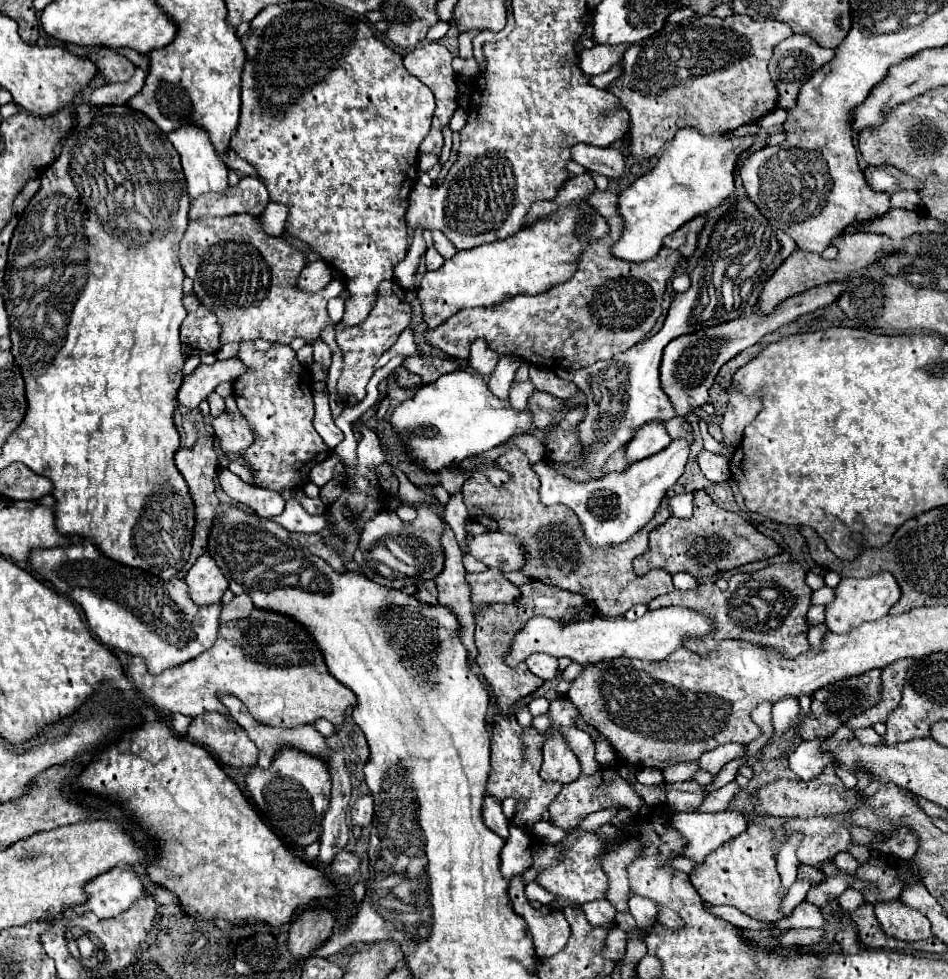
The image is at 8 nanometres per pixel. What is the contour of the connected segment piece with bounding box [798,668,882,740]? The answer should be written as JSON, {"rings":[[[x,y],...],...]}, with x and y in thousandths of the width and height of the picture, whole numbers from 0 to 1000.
{"rings":[[[928,682],[911,686],[907,691],[901,693],[892,693],[888,697],[880,697],[871,703],[865,703],[857,709],[857,723],[854,729],[848,733],[848,737],[844,740],[844,754],[846,756],[861,756],[861,754],[871,754],[876,750],[880,750],[897,731],[903,731],[905,727],[911,727],[914,723],[920,723],[922,719],[926,719],[926,715],[930,713],[930,695],[928,695]]]}

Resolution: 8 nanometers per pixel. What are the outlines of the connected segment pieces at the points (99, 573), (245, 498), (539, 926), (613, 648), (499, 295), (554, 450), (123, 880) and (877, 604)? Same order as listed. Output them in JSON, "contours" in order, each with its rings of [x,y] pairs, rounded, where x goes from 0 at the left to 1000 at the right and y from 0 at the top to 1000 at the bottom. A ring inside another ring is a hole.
{"contours":[[[[93,552],[74,556],[72,560],[36,562],[32,576],[61,607],[84,617],[95,644],[101,646],[108,658],[154,672],[158,688],[169,688],[177,680],[203,674],[228,654],[234,619],[205,617],[194,590],[171,592],[148,580],[124,576]]],[[[241,478],[232,480],[230,490],[232,490],[234,501],[245,511],[266,519],[276,529],[293,527],[300,521],[300,511],[297,511],[297,507],[293,503],[287,503],[287,501],[281,501],[281,498],[272,498],[272,496],[264,496],[259,492],[255,492],[249,484],[245,484]]],[[[542,895],[538,899],[536,913],[540,919],[542,932],[549,934],[557,944],[557,950],[559,950],[561,960],[563,960],[565,977],[576,979],[576,977],[591,972],[601,958],[601,944],[597,942],[595,934],[581,927],[579,927],[579,932],[561,927],[553,915],[551,895]]],[[[719,619],[684,623],[677,631],[669,635],[660,631],[639,633],[639,631],[629,629],[627,633],[618,633],[618,635],[589,637],[576,629],[563,629],[557,633],[555,641],[542,650],[534,676],[538,680],[544,680],[546,676],[555,674],[563,666],[576,666],[586,672],[597,670],[603,676],[610,676],[614,680],[629,678],[633,674],[654,672],[654,670],[696,676],[703,670],[707,670],[707,666],[717,662],[724,652],[741,652],[741,650],[747,650],[751,644],[753,644],[753,635],[745,627],[736,623],[719,621]]],[[[622,178],[603,180],[584,202],[589,217],[574,221],[534,245],[498,255],[485,255],[481,261],[470,266],[466,274],[449,278],[441,292],[441,304],[445,308],[451,335],[462,335],[470,325],[489,315],[521,313],[544,300],[570,300],[595,286],[601,286],[614,257],[641,237],[639,225],[620,208],[627,192],[629,188]]],[[[605,417],[597,423],[597,427],[586,433],[578,445],[576,445],[576,468],[584,470],[584,472],[601,472],[605,476],[605,470],[612,470],[612,449],[608,445],[608,435],[610,431],[616,427],[616,417]]],[[[122,885],[101,899],[95,899],[91,911],[95,917],[76,927],[82,934],[99,932],[103,938],[118,938],[133,932],[152,913],[152,903],[137,885]]],[[[926,584],[916,590],[888,590],[882,601],[882,613],[871,619],[871,637],[876,646],[895,646],[914,633],[926,633],[947,615],[949,601],[939,584]]]]}

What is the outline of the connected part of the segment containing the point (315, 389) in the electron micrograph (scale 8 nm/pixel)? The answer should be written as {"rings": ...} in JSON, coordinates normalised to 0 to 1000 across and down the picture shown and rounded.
{"rings":[[[340,388],[331,390],[329,392],[329,402],[331,402],[331,413],[333,413],[331,437],[346,455],[346,458],[352,460],[363,449],[363,443],[352,433],[350,419],[348,419],[348,409],[346,409],[346,400],[344,400],[344,390],[340,390]]]}

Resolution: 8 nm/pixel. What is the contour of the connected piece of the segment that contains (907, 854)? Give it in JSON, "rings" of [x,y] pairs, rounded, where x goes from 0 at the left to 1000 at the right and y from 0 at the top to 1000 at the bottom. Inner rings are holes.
{"rings":[[[947,848],[945,854],[941,854],[939,858],[926,860],[926,864],[922,868],[935,870],[935,872],[943,872],[943,874],[947,874],[947,876],[958,880],[966,872],[966,866],[968,866],[966,854],[962,850],[958,850],[958,848]]]}

